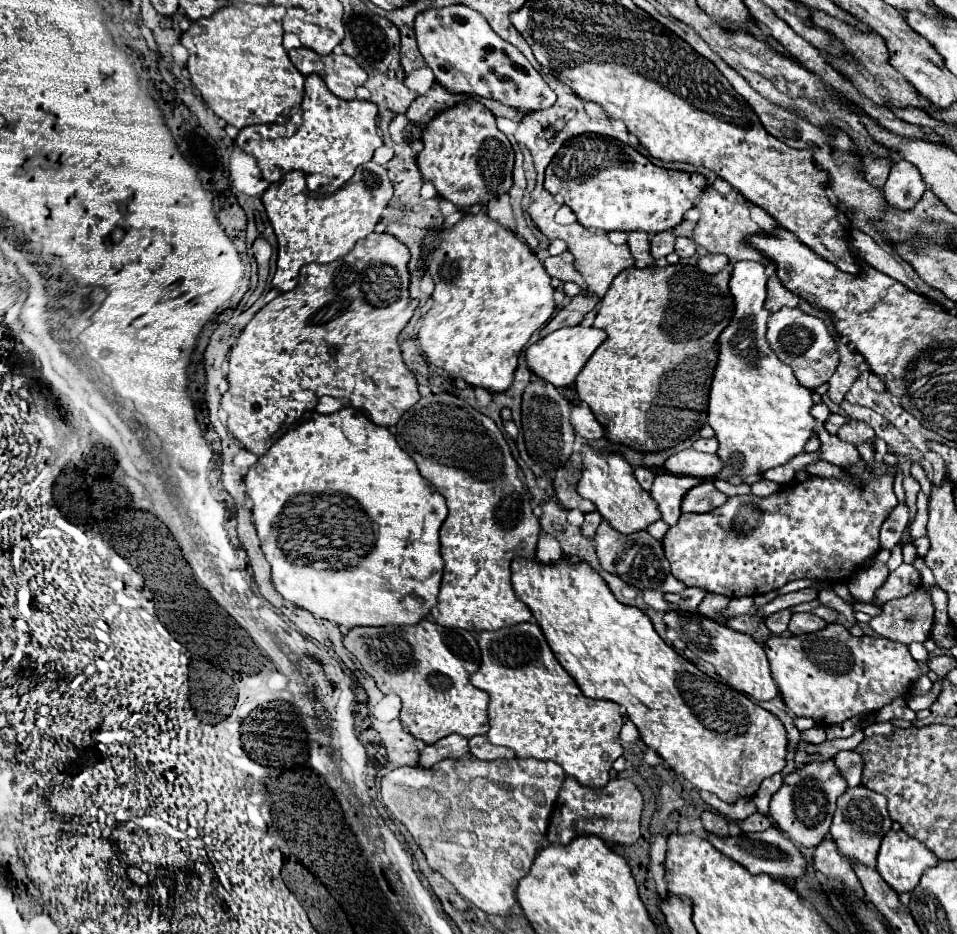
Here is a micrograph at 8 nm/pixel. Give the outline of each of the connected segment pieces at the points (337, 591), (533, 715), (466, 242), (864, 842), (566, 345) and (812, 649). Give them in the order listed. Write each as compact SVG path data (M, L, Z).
M342 408L334 414L318 414L316 410L304 414L300 422L294 422L286 434L282 434L266 454L258 458L258 462L248 470L244 476L246 484L246 494L252 500L252 516L254 516L254 526L264 550L264 556L272 568L272 584L276 592L286 598L288 602L306 608L318 618L336 622L344 628L354 628L354 626L402 626L402 624L416 624L422 618L430 614L430 610L438 602L438 590L440 590L440 580L442 580L442 556L440 556L440 540L438 540L438 530L440 524L444 522L448 510L446 510L446 500L436 492L436 488L424 480L424 476L418 472L418 466L408 458L408 454L398 446L396 438L382 426L376 426L370 418L364 418L360 410L352 408Z
M522 622L508 628L500 628L496 632L480 632L478 638L482 664L478 672L470 676L470 682L490 694L490 730L488 740L496 746L512 748L518 758L538 758L552 760L564 768L564 772L576 778L580 784L590 788L606 786L610 780L610 768L616 758L622 756L624 748L618 740L620 728L624 724L620 706L612 700L590 700L582 694L576 680L560 666L554 658L540 626L536 622Z
M484 208L478 214L466 212L460 222L450 228L430 228L422 244L422 254L422 270L434 282L434 304L422 318L418 330L418 342L424 356L448 376L460 376L470 386L482 386L490 392L508 390L522 348L556 310L552 278L544 264L522 238L492 220Z
M856 786L856 788L848 788L838 798L838 808L834 812L830 834L842 856L854 858L866 866L876 866L876 854L880 842L890 828L892 828L892 820L886 808L886 798L882 794L876 794L874 790L868 790L866 786Z
M572 326L572 328L560 328L546 338L538 340L526 350L526 364L528 368L542 380L550 382L556 388L574 384L576 376L584 368L584 364L590 360L594 350L606 340L606 332L598 328L584 328L584 326Z
M828 624L818 632L800 636L770 636L764 648L788 710L794 716L812 718L818 726L874 714L896 698L906 698L922 676L908 646L866 634L856 638L842 624Z

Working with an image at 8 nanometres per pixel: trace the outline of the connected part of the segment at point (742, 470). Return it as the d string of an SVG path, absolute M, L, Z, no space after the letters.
M736 262L730 278L730 292L734 296L736 314L728 328L720 334L720 358L714 372L710 402L708 402L708 424L716 432L718 440L718 458L722 462L722 470L714 476L714 480L728 480L738 476L742 482L750 476L762 476L766 470L776 468L792 460L794 456L806 452L806 444L812 436L816 436L816 418L810 414L814 402L812 392L796 380L792 368L776 358L766 342L766 322L770 312L764 308L766 300L766 282L768 276L764 272L762 262Z

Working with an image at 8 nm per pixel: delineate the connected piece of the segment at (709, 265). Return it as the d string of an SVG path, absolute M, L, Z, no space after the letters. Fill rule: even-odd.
M708 254L698 260L698 268L706 274L716 274L720 270L726 270L728 266L730 266L730 260L724 258L724 254Z

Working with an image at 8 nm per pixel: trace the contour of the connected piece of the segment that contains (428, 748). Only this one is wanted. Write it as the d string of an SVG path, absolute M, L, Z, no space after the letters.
M452 734L452 736L440 738L434 744L426 744L424 750L420 752L420 764L424 768L430 768L430 766L434 766L436 762L440 762L444 758L462 758L466 754L470 754L468 740L464 736Z

